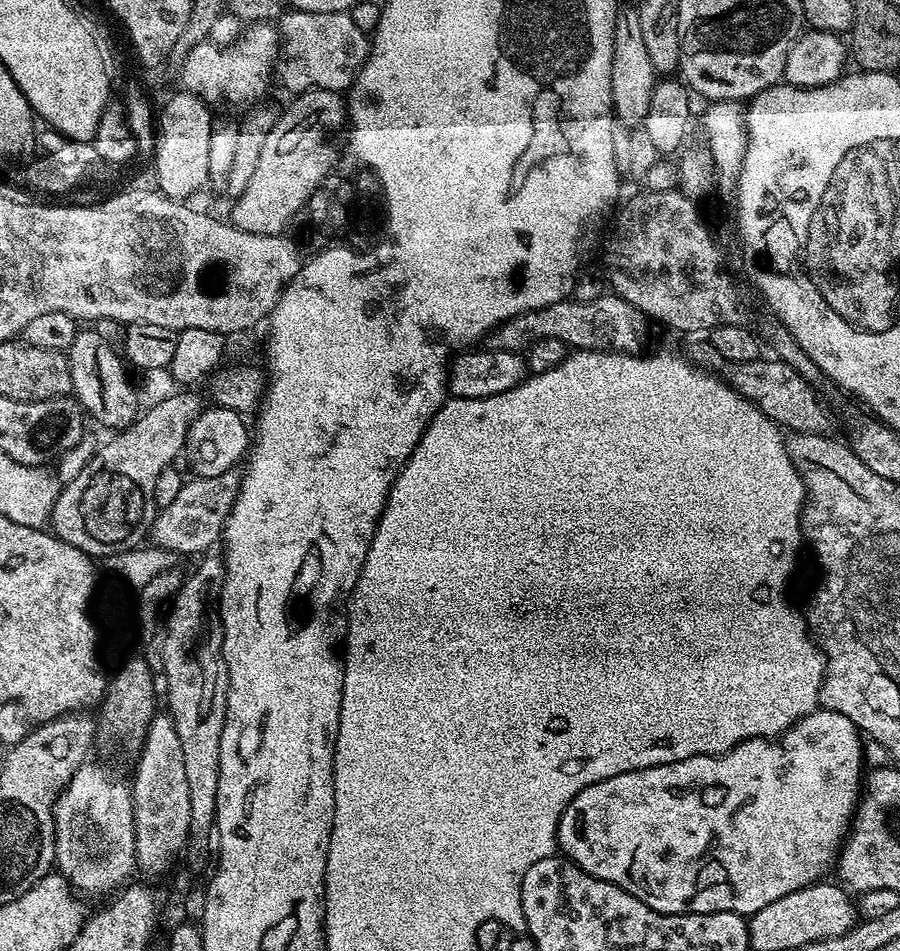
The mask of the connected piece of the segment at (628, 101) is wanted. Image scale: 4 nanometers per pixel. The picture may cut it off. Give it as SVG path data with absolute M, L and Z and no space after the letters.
M621 7L614 22L614 62L610 66L610 94L612 111L621 125L643 125L650 110L650 97L658 77L654 66L650 66L650 57L642 39L642 22L638 22L638 11L635 7Z

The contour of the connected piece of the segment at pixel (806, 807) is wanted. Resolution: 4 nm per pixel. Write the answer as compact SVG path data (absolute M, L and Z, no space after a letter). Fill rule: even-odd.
M820 706L809 716L797 720L779 738L755 736L753 740L744 740L718 756L695 756L626 774L614 774L614 778L606 778L602 782L594 782L594 786L586 786L586 790L582 790L568 803L556 831L559 851L579 868L586 870L586 874L602 878L602 882L610 882L634 894L639 900L646 902L650 910L679 916L687 912L733 912L747 918L762 910L762 906L770 906L770 902L778 902L778 898L794 894L794 890L809 888L811 884L823 881L827 877L824 875L835 865L862 795L860 763L864 760L864 752L860 749L860 740L862 741L861 733L854 722L850 722L850 718Z

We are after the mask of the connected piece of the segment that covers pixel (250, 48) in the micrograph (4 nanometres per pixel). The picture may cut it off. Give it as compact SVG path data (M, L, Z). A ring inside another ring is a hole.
M252 22L245 28L248 29L229 48L219 48L218 45L212 44L213 42L194 46L194 50L190 50L186 62L182 65L182 72L184 72L183 87L196 96L200 96L204 99L204 103L209 106L217 106L216 104L225 100L226 103L233 104L236 108L245 107L244 109L247 109L249 106L263 101L260 99L267 94L268 83L274 80L274 69L282 55L279 31L268 22Z

